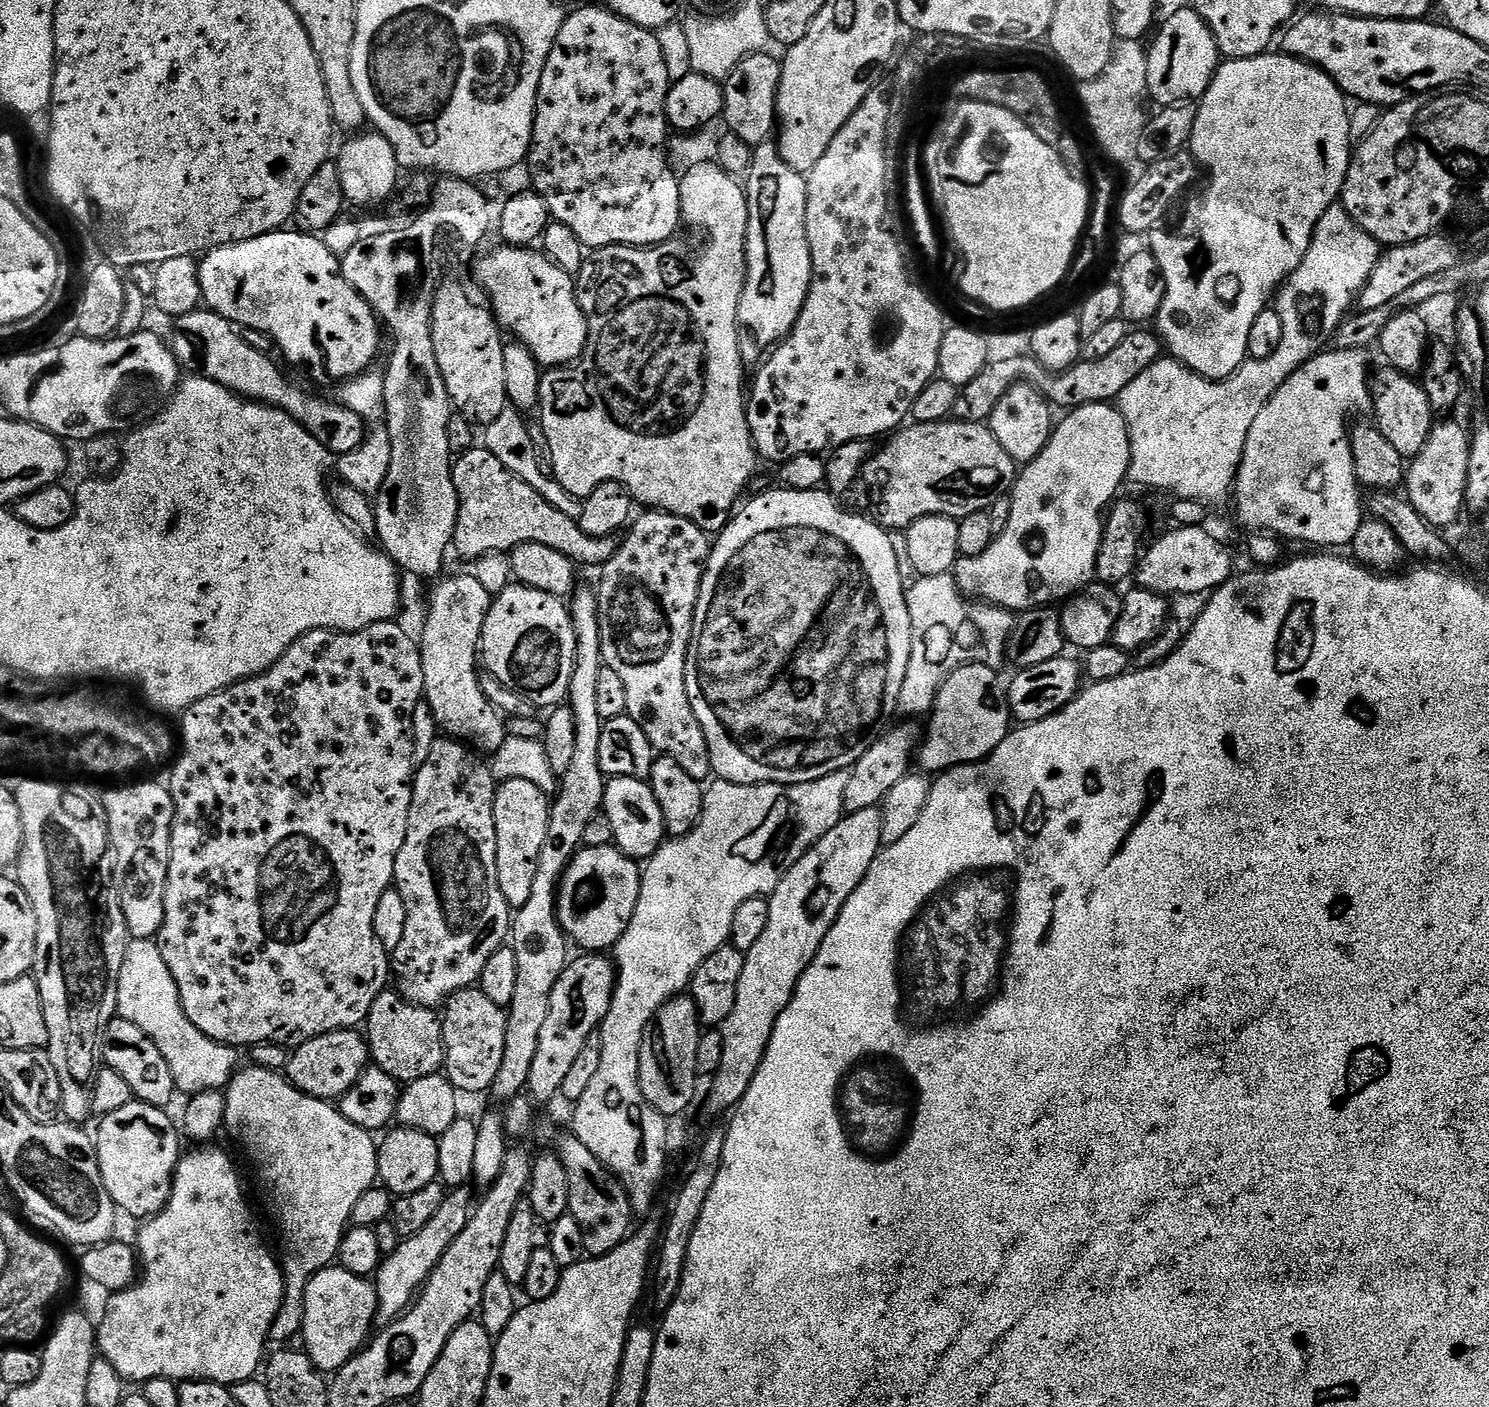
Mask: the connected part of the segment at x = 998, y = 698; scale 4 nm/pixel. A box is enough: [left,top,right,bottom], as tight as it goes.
[918,664,1014,774]

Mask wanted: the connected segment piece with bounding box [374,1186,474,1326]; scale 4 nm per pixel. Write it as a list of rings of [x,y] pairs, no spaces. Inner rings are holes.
[[[471,1187],[453,1188],[447,1193],[442,1207],[434,1213],[434,1218],[418,1230],[418,1234],[406,1236],[401,1239],[398,1250],[394,1254],[383,1257],[380,1269],[377,1270],[374,1283],[376,1286],[376,1324],[383,1326],[397,1320],[409,1304],[416,1299],[421,1288],[430,1278],[434,1266],[442,1262],[442,1254],[446,1254],[448,1247],[453,1244],[454,1238],[466,1230],[466,1222],[470,1222],[474,1207]]]

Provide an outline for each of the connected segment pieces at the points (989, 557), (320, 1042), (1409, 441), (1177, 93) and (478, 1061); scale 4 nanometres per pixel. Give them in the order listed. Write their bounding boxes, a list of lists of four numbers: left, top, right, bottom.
[[954,403,1132,614],[286,1031,369,1102],[1370,366,1434,458],[1147,6,1222,106],[442,986,508,1093]]

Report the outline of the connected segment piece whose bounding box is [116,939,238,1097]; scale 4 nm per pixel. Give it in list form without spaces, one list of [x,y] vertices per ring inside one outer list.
[[[129,939],[126,958],[122,958],[122,974],[118,974],[116,1010],[119,1019],[134,1022],[134,1026],[138,1026],[138,1030],[142,1030],[142,1034],[162,1050],[162,1058],[166,1058],[166,1066],[170,1066],[170,1074],[174,1074],[177,1093],[190,1097],[206,1090],[224,1090],[236,1075],[237,1049],[211,1040],[198,1030],[198,1026],[194,1026],[194,1022],[190,1022],[190,1018],[186,1018],[178,986],[155,939]]]

